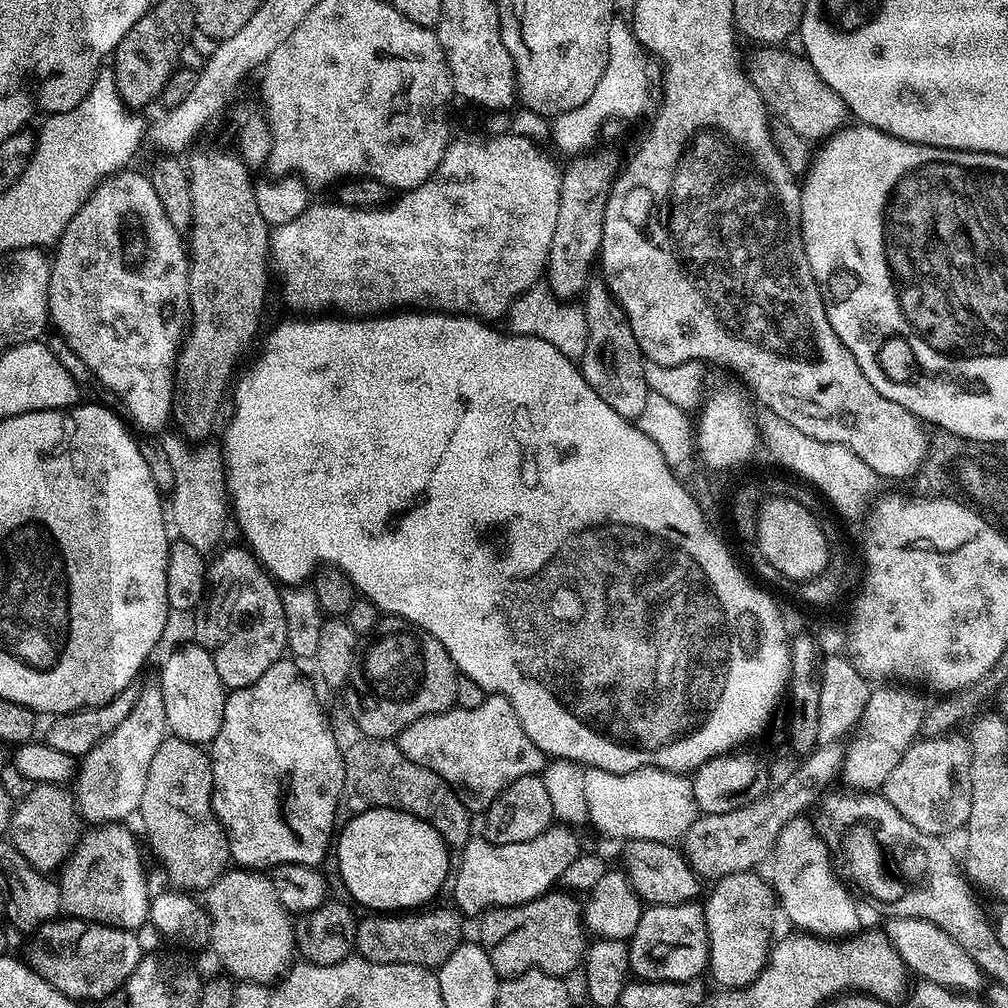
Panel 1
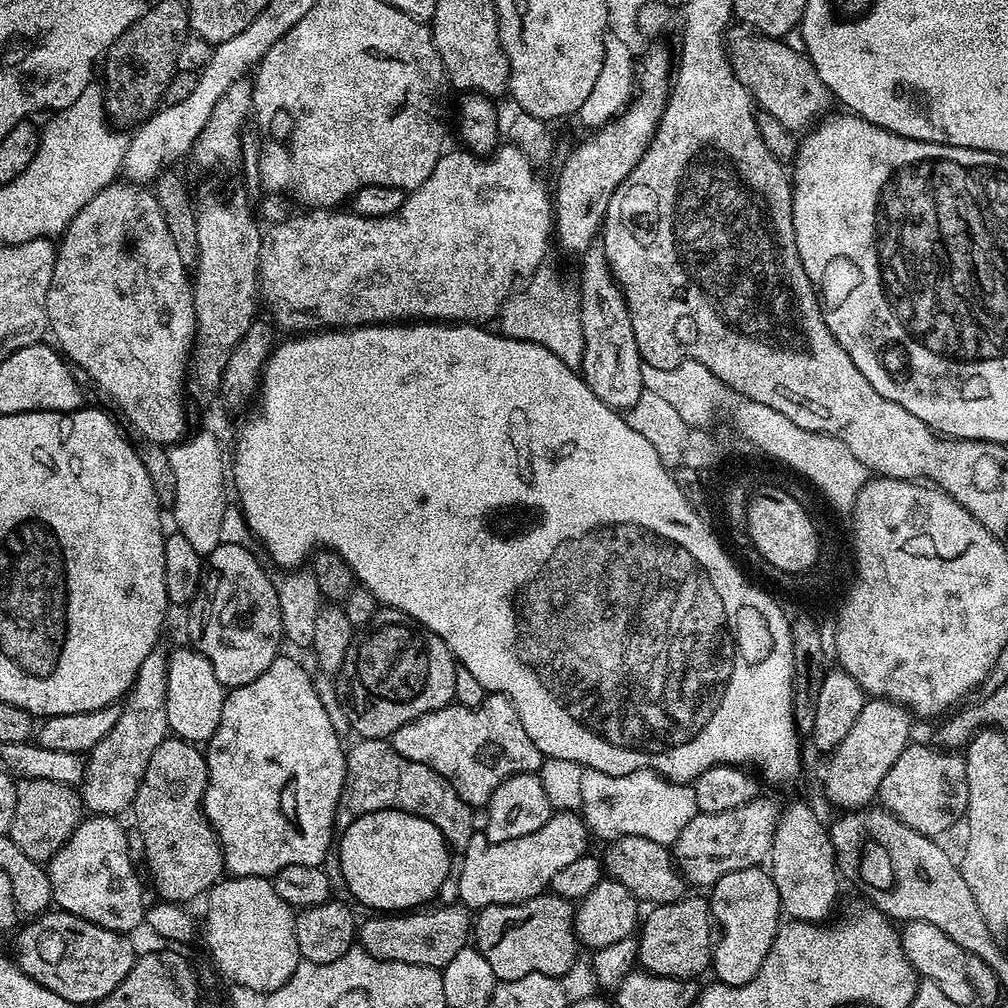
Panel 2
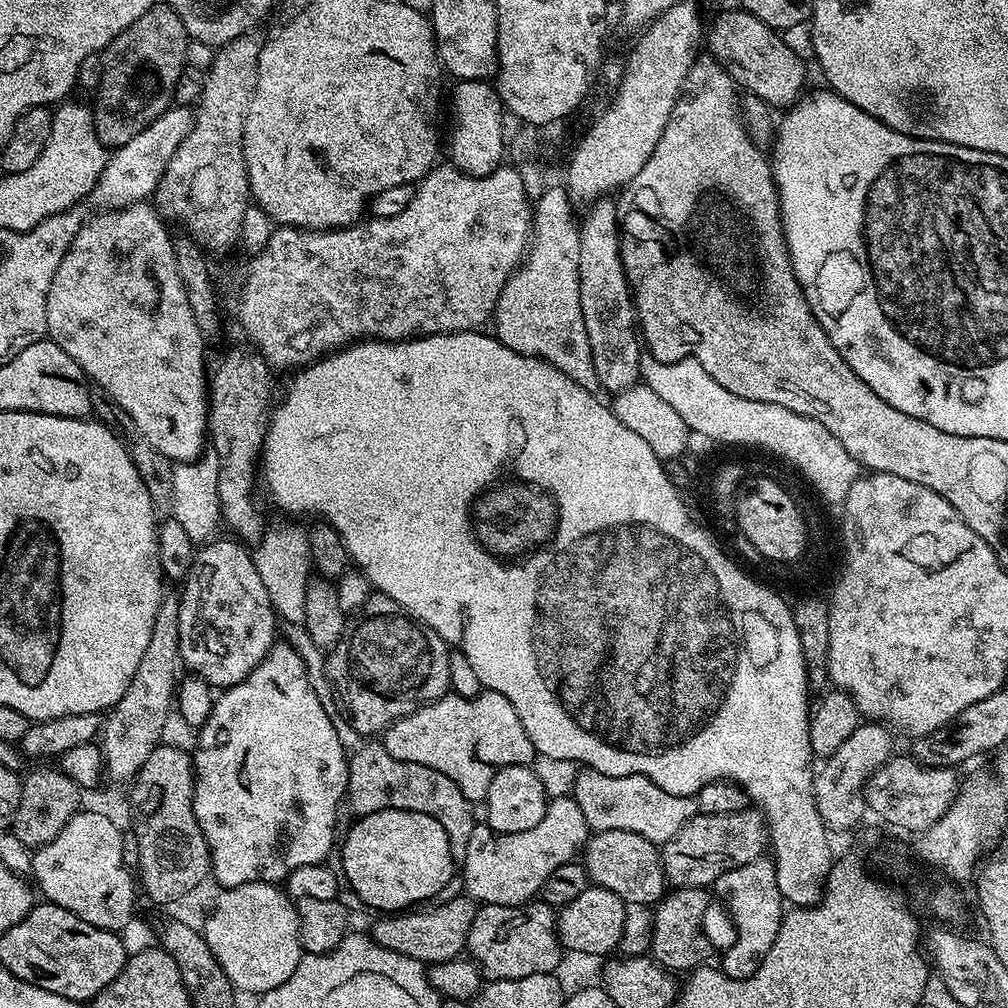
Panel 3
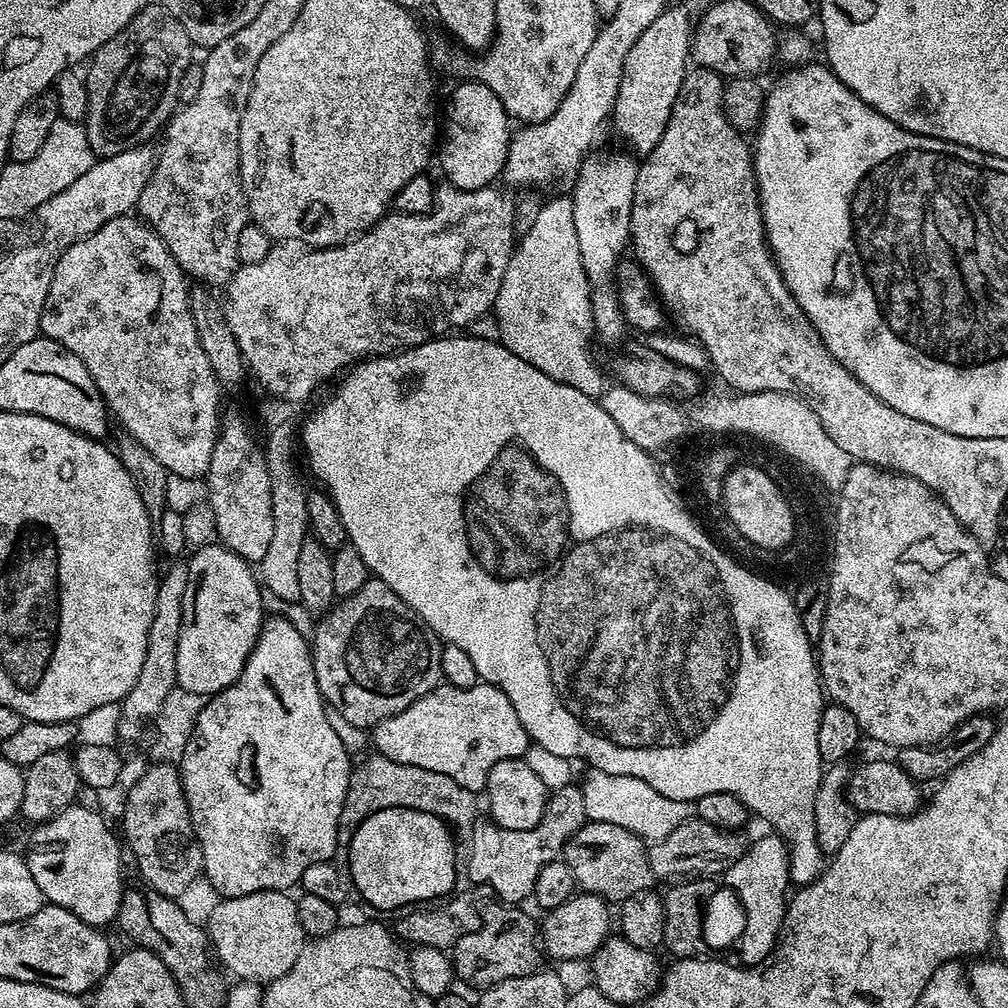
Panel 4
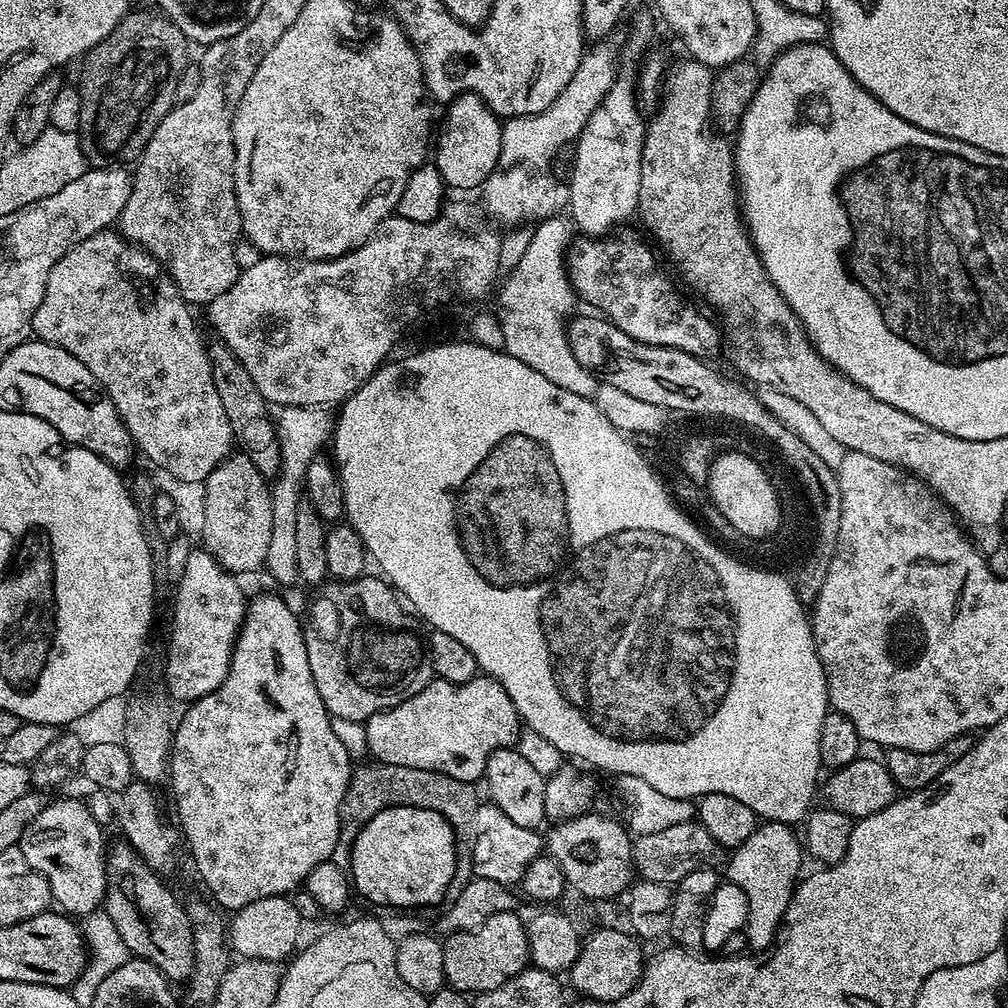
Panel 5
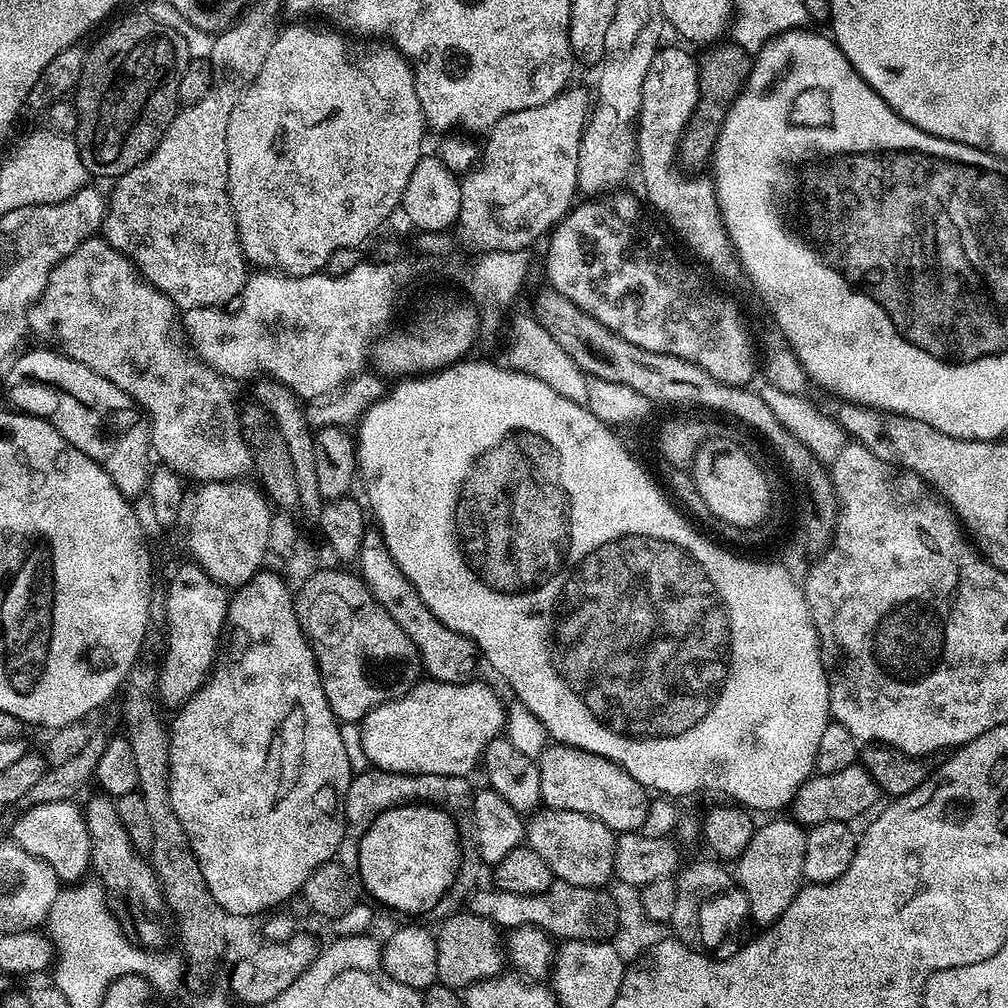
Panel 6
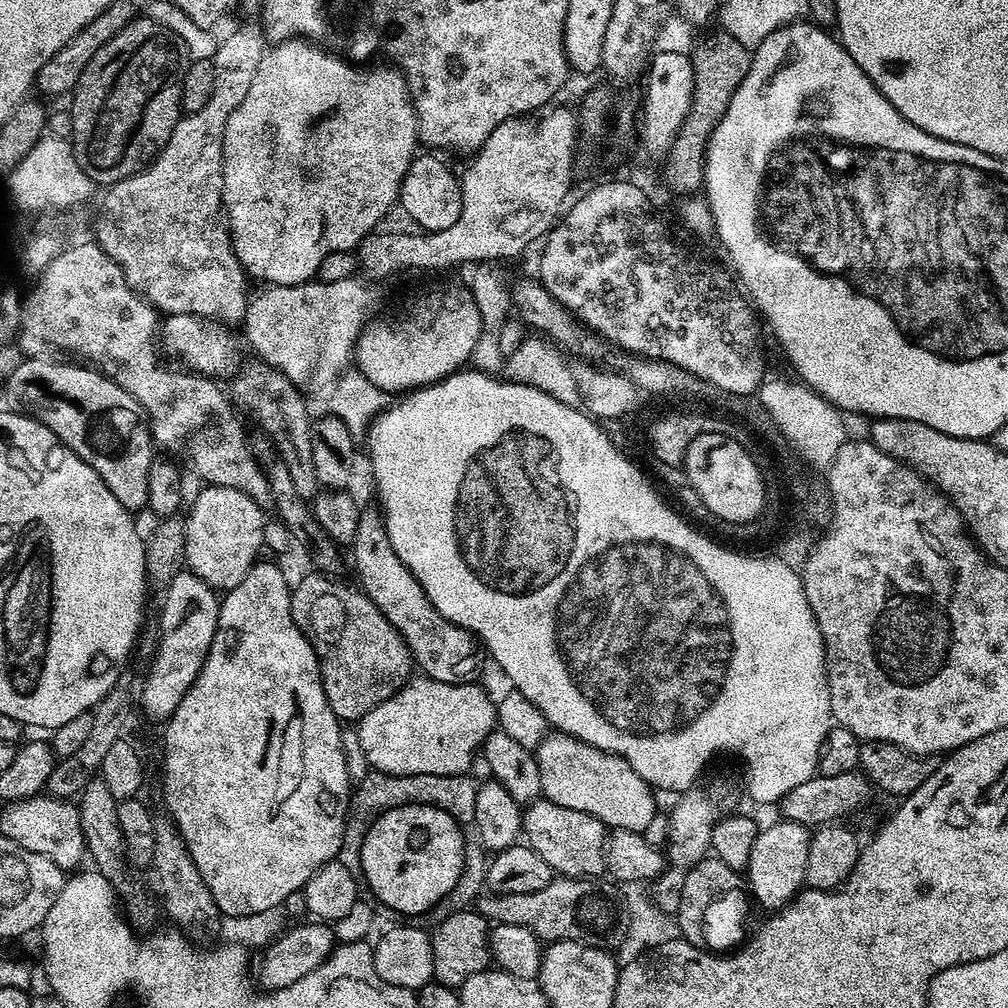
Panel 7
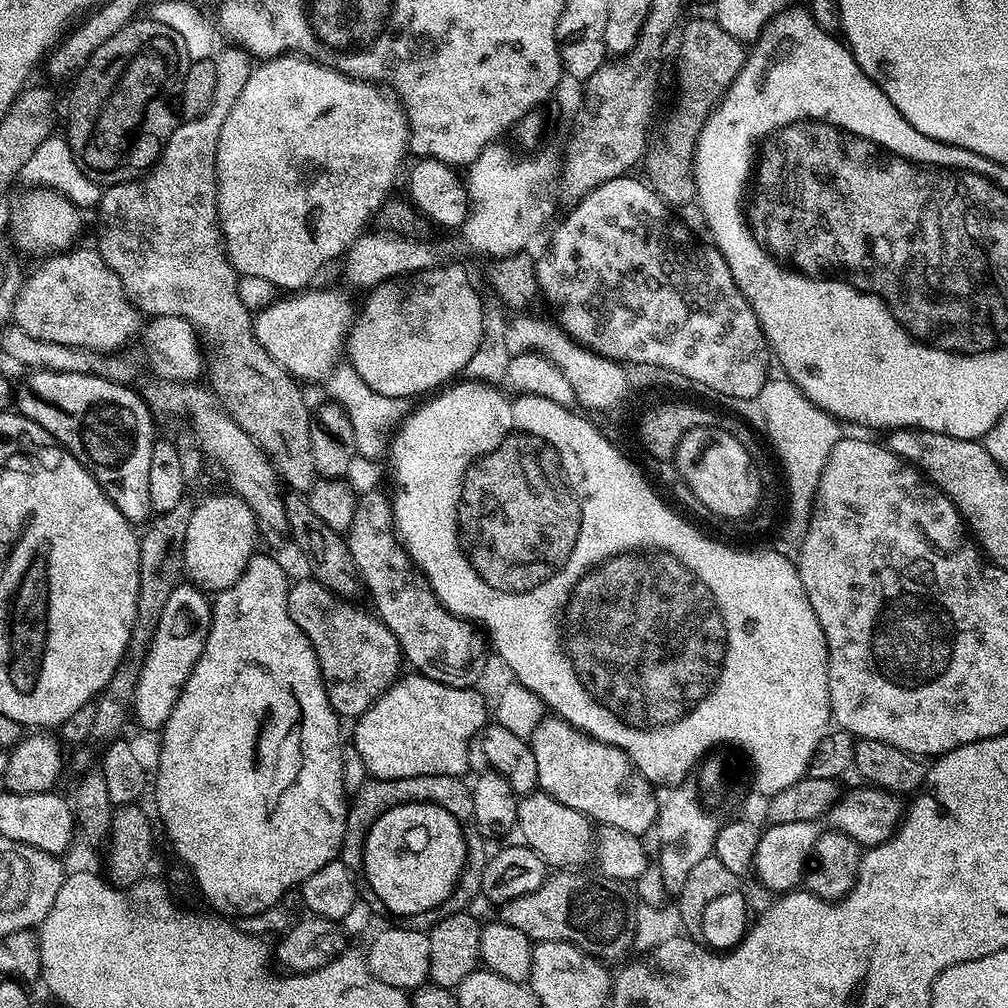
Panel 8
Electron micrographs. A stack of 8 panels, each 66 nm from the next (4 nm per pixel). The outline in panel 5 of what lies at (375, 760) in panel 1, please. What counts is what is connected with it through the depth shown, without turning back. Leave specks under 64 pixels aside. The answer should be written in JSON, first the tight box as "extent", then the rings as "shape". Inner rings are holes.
{"extent":[332,762,482,904],"shape":[[[364,762],[353,767],[340,807],[340,833],[338,842],[332,851],[332,863],[345,870],[351,869],[354,842],[366,826],[366,822],[374,818],[374,814],[382,814],[382,810],[398,806],[410,806],[411,808],[423,806],[426,810],[434,810],[442,814],[442,818],[446,818],[446,822],[452,828],[452,833],[456,835],[457,845],[464,846],[456,853],[454,878],[444,895],[444,900],[448,904],[453,904],[462,895],[462,890],[466,890],[466,886],[470,886],[470,882],[474,879],[472,850],[468,845],[471,845],[475,834],[474,816],[482,803],[482,797],[476,793],[476,787],[475,783],[467,784],[450,774],[442,774],[434,770],[418,770],[414,766]]]}

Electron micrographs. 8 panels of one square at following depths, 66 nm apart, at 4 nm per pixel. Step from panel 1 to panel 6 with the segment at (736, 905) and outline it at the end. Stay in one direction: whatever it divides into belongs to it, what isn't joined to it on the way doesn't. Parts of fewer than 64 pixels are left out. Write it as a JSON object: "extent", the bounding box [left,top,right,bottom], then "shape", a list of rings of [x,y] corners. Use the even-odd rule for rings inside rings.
{"extent":[734,818,806,926],"shape":[[[772,818],[769,824],[761,823],[759,827],[757,827],[756,833],[750,838],[750,842],[746,846],[746,850],[742,850],[742,854],[739,856],[737,860],[734,861],[734,876],[738,881],[738,886],[742,891],[746,894],[746,898],[748,899],[748,915],[750,917],[751,923],[760,924],[759,926],[767,926],[769,924],[773,924],[775,920],[777,920],[780,915],[786,910],[786,906],[790,906],[790,902],[794,902],[794,898],[796,897],[797,892],[800,891],[802,887],[802,881],[804,880],[804,859],[806,858],[806,832],[801,825],[797,824],[795,819],[787,818],[788,820],[776,820],[780,818]]]}

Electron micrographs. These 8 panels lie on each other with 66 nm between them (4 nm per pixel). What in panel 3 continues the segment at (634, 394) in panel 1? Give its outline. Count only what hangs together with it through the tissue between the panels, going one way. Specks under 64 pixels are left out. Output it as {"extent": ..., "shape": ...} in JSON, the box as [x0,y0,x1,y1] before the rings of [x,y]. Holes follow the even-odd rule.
{"extent":[578,198,642,394],"shape":[[[600,198],[579,221],[581,253],[578,259],[582,317],[590,342],[594,371],[600,388],[609,394],[626,391],[640,380],[640,357],[642,344],[638,339],[636,306],[632,289],[620,261],[620,229],[618,227],[618,204],[615,199]]]}

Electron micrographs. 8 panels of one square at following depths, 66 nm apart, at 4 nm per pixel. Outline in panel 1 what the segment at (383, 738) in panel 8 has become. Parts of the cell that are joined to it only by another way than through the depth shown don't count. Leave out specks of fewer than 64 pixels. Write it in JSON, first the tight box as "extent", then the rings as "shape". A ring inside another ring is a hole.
{"extent":[398,694,546,810],"shape":[[[495,694],[485,695],[482,706],[474,706],[474,710],[449,708],[447,712],[410,722],[400,732],[398,743],[410,762],[434,770],[447,784],[463,790],[462,799],[472,810],[487,809],[503,788],[509,788],[523,776],[543,773],[546,763],[544,752],[526,738],[514,706],[510,706],[505,696]]]}

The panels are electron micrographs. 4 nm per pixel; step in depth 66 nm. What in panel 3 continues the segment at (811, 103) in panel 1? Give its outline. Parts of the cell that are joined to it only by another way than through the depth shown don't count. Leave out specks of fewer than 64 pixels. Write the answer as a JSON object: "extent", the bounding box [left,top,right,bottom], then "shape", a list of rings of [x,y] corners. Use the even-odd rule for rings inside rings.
{"extent":[706,11,805,110],"shape":[[[735,11],[722,13],[712,29],[709,32],[707,29],[706,44],[708,40],[711,59],[718,61],[745,93],[762,98],[773,109],[784,110],[795,105],[805,91],[804,64],[799,54],[780,37],[783,35],[777,29],[766,26],[754,14]]]}

